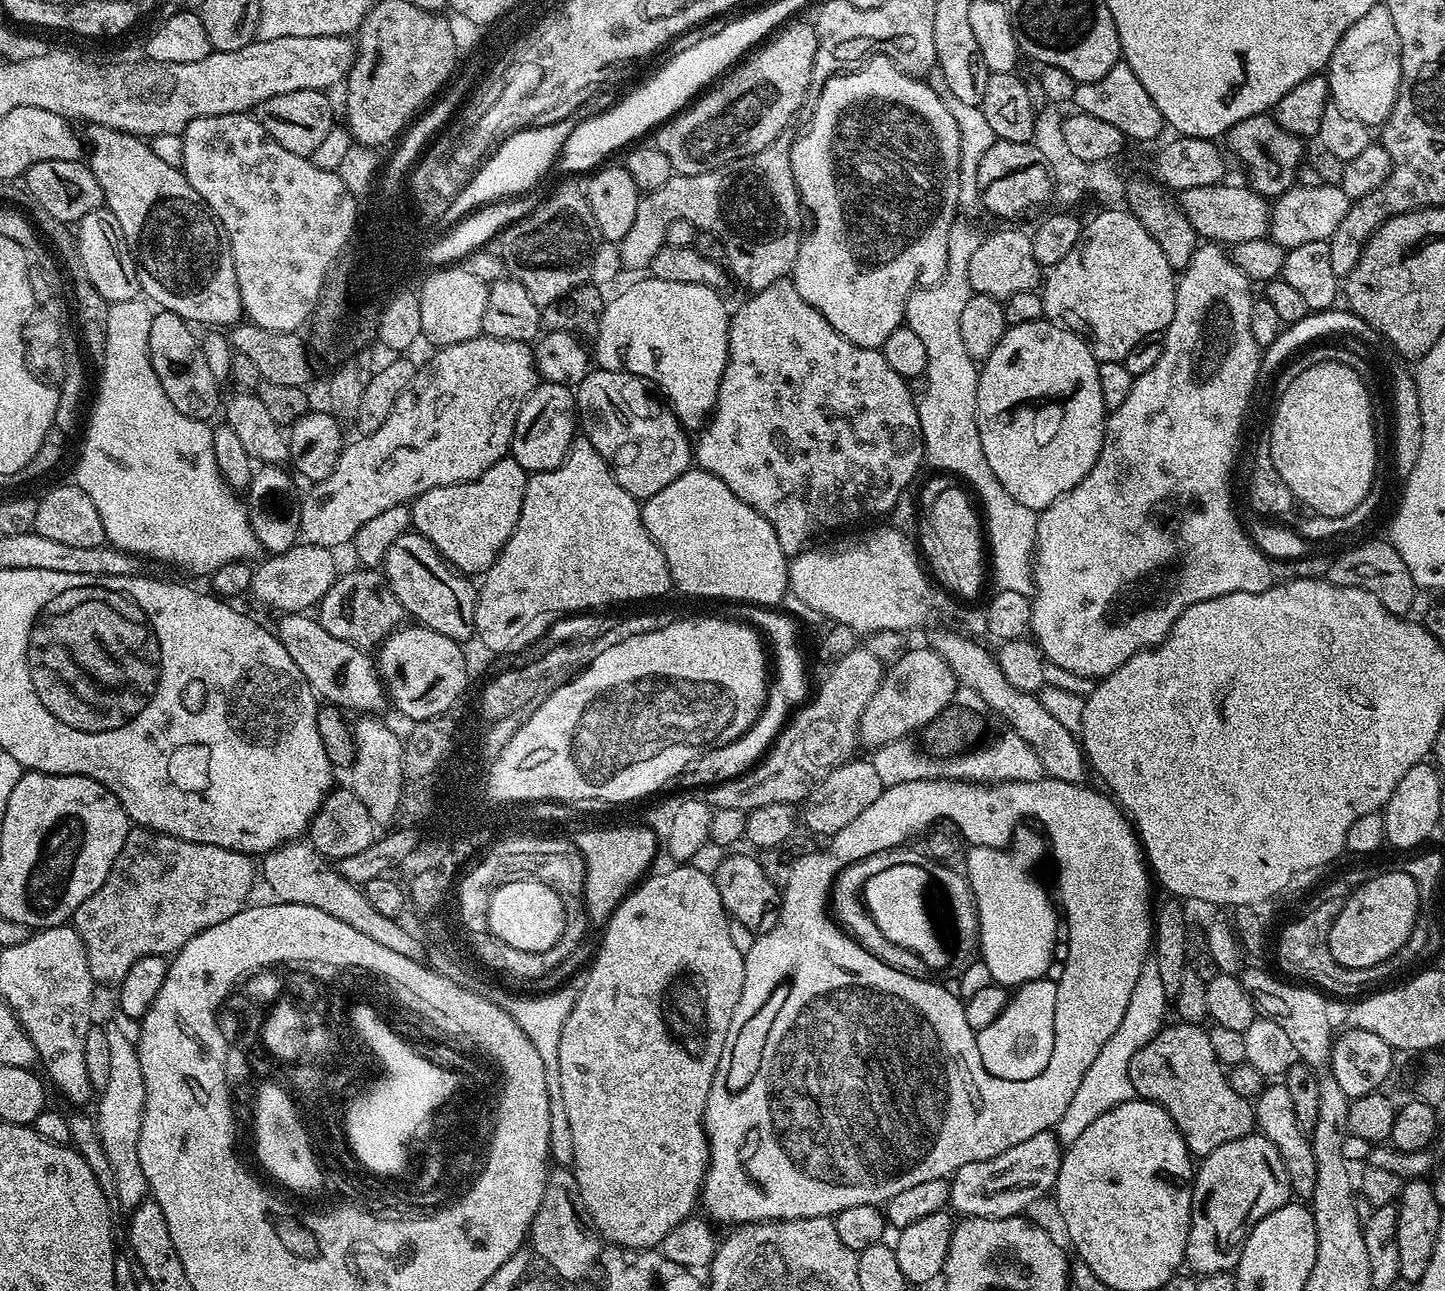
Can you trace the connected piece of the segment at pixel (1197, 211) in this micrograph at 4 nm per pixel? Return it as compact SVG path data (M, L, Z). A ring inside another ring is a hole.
M1221 182L1210 186L1196 186L1194 190L1179 193L1180 208L1190 218L1197 237L1221 246L1231 246L1238 242L1254 242L1254 238L1265 238L1272 227L1272 209L1269 201L1251 188Z

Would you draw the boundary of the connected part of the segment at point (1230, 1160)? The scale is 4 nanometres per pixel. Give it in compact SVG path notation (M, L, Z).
M1261 1134L1243 1136L1215 1148L1209 1156L1203 1157L1199 1161L1194 1172L1190 1234L1184 1255L1187 1267L1192 1267L1191 1271L1196 1274L1232 1272L1236 1263L1240 1261L1240 1255L1250 1231L1250 1221L1266 1218L1266 1214L1289 1203L1293 1196L1286 1166L1283 1165L1278 1150L1265 1136Z

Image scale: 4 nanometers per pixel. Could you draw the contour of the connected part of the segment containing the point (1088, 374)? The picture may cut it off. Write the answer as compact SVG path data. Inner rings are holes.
M1047 318L1009 326L1004 330L1002 342L998 342L998 346L994 346L994 350L982 361L982 367L979 369L980 377L976 387L976 425L978 434L982 438L982 454L986 454L986 462L990 462L990 470L994 474L994 478L998 478L998 482L1002 482L1006 494L1010 494L1010 498L1022 502L1022 506L1030 506L1037 510L1049 508L1057 498L1066 495L1070 489L1078 486L1078 482L1082 482L1082 478L1086 478L1086 474L1090 474L1094 462L1100 456L1104 441L1106 409L1102 402L1102 386L1098 386L1100 364L1091 350L1089 341L1083 335L1075 336L1071 331L1075 332L1071 327Z

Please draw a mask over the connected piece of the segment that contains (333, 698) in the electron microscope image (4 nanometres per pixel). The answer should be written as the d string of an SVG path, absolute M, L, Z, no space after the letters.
M290 612L279 617L274 625L276 636L286 646L286 654L294 658L294 666L302 670L312 691L321 701L335 704L341 710L353 708L356 714L380 714L386 704L386 689L380 679L378 664L363 648L356 648L334 634L326 634L315 615Z

